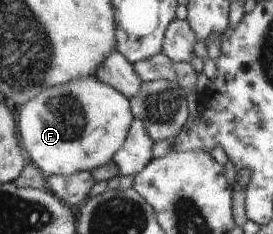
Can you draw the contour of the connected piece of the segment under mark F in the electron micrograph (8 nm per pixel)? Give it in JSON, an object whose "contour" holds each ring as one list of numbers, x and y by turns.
{"contour":[[96,75,71,80,61,86,42,87,36,92,37,96,33,100,25,102,17,109,17,126,21,133,21,142,35,167,45,176,69,176,83,171,90,172,111,162,115,152,123,146,134,119,128,98,119,94,109,84,103,84]]}

